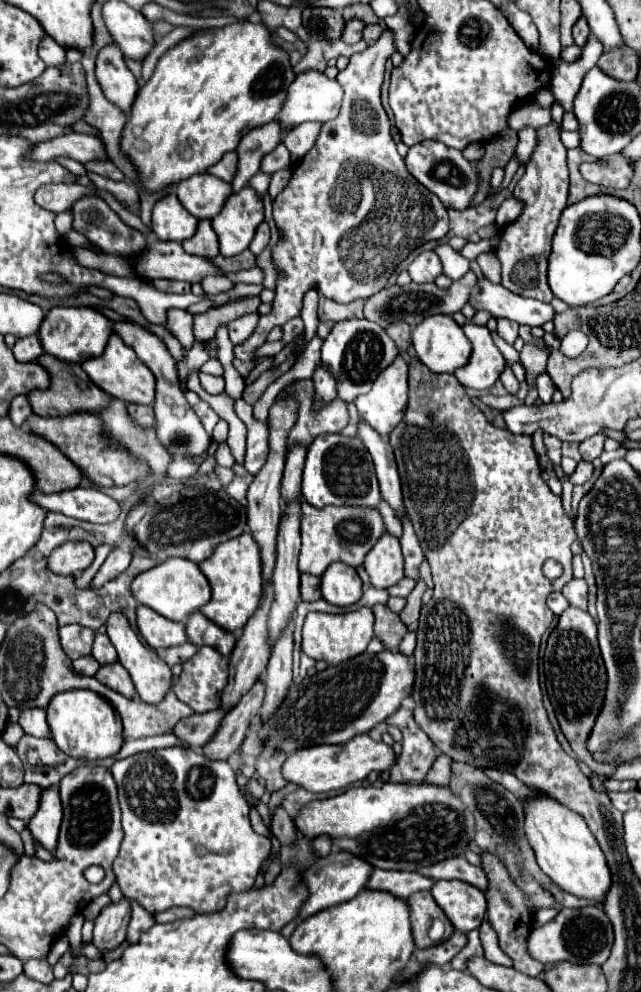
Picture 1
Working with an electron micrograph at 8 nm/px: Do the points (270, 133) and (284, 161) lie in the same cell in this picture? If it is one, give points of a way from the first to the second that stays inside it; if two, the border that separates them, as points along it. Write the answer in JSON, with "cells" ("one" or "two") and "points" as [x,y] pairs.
{"cells":"two","points":[[259,171],[262,157],[270,153],[270,151],[276,149],[276,147],[281,142],[283,142]]}

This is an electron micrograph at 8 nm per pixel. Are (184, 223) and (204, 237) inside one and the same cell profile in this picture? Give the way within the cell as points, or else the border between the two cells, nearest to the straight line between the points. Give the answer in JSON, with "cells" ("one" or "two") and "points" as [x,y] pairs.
{"cells":"two","points":[[181,243],[184,242],[186,239],[190,239],[190,237],[194,236],[194,233],[196,233],[199,220]]}

